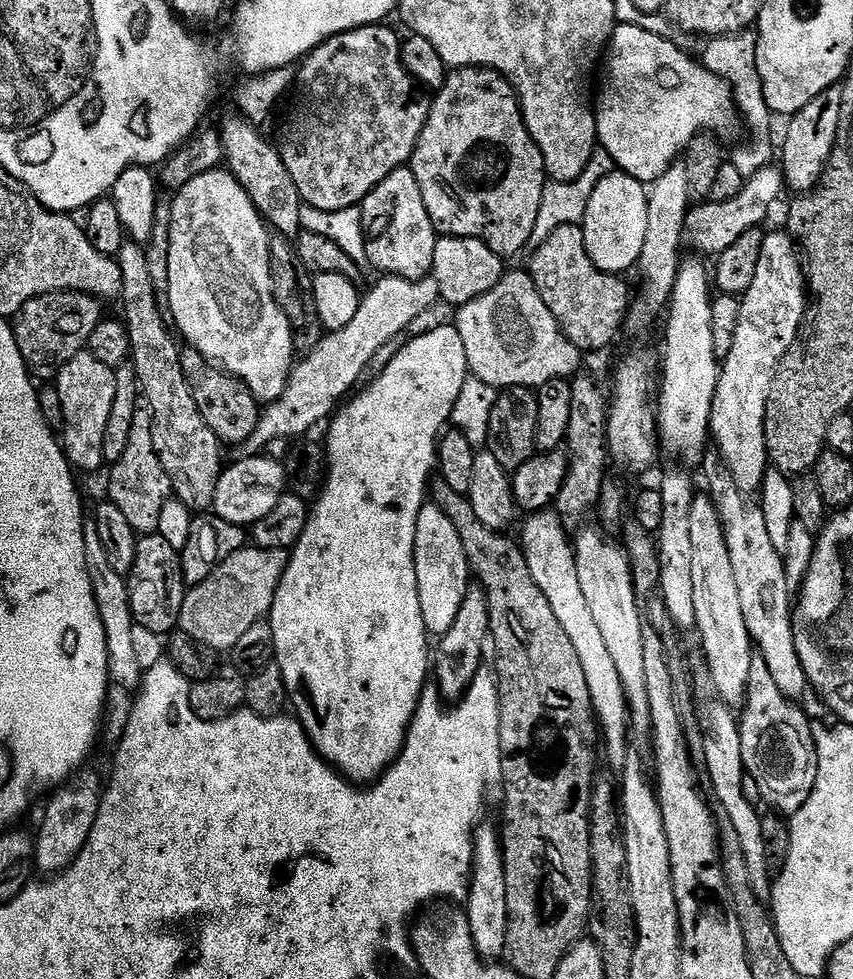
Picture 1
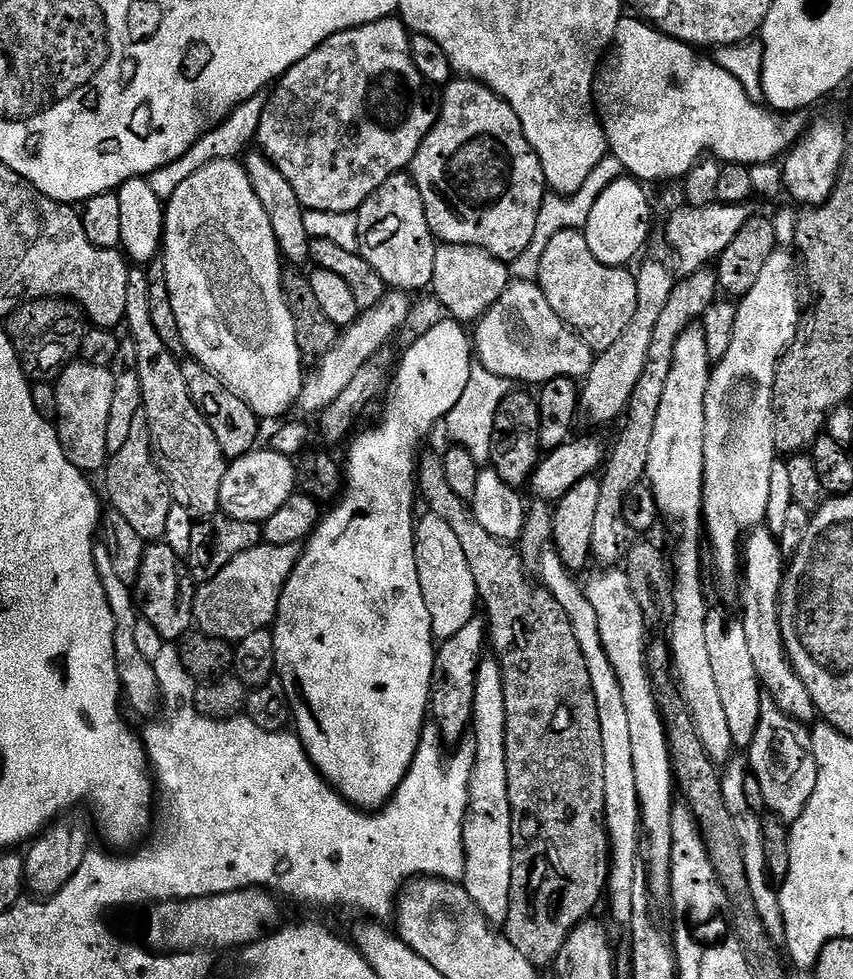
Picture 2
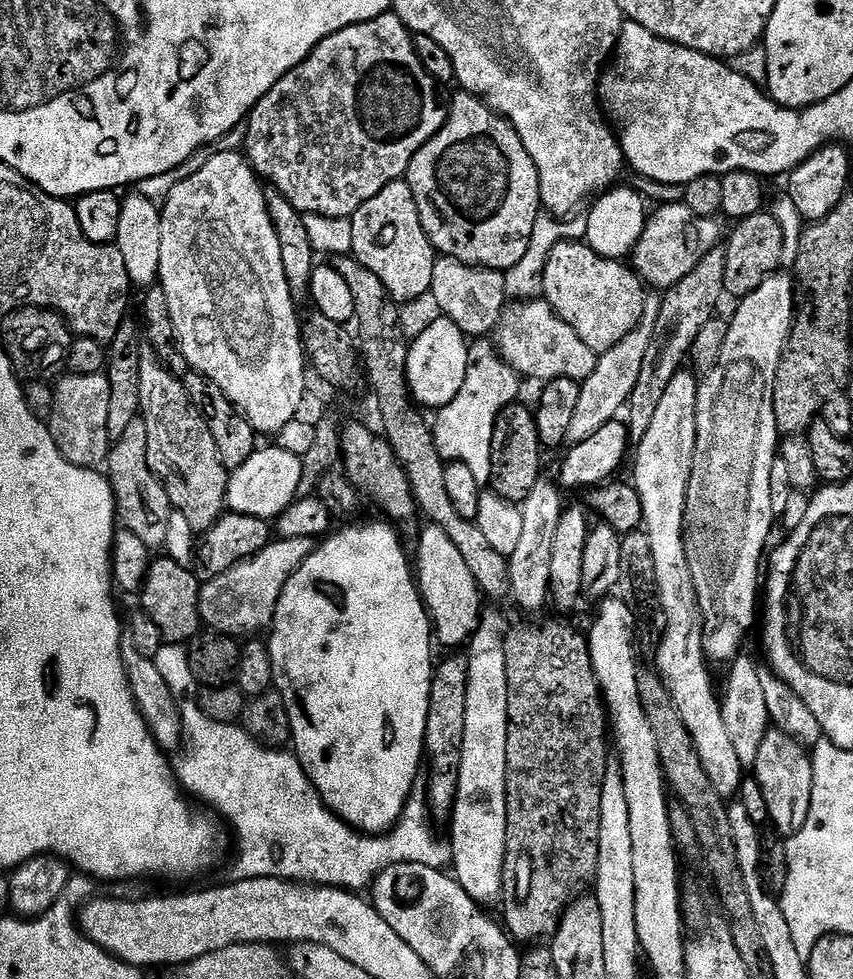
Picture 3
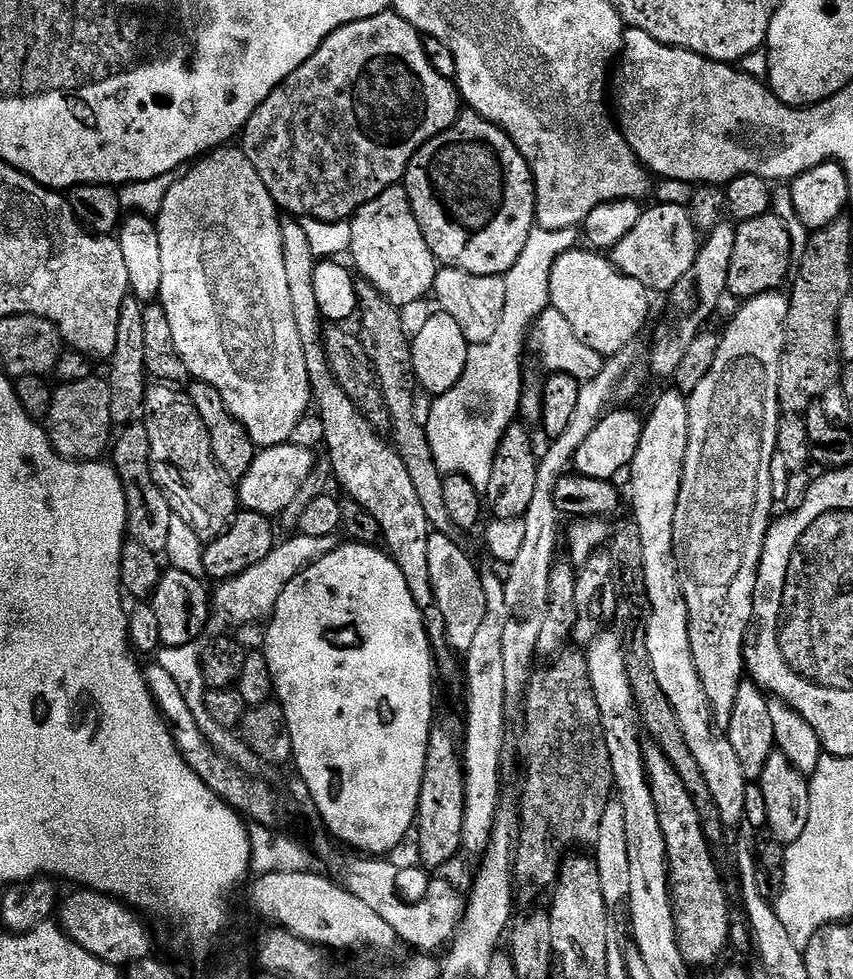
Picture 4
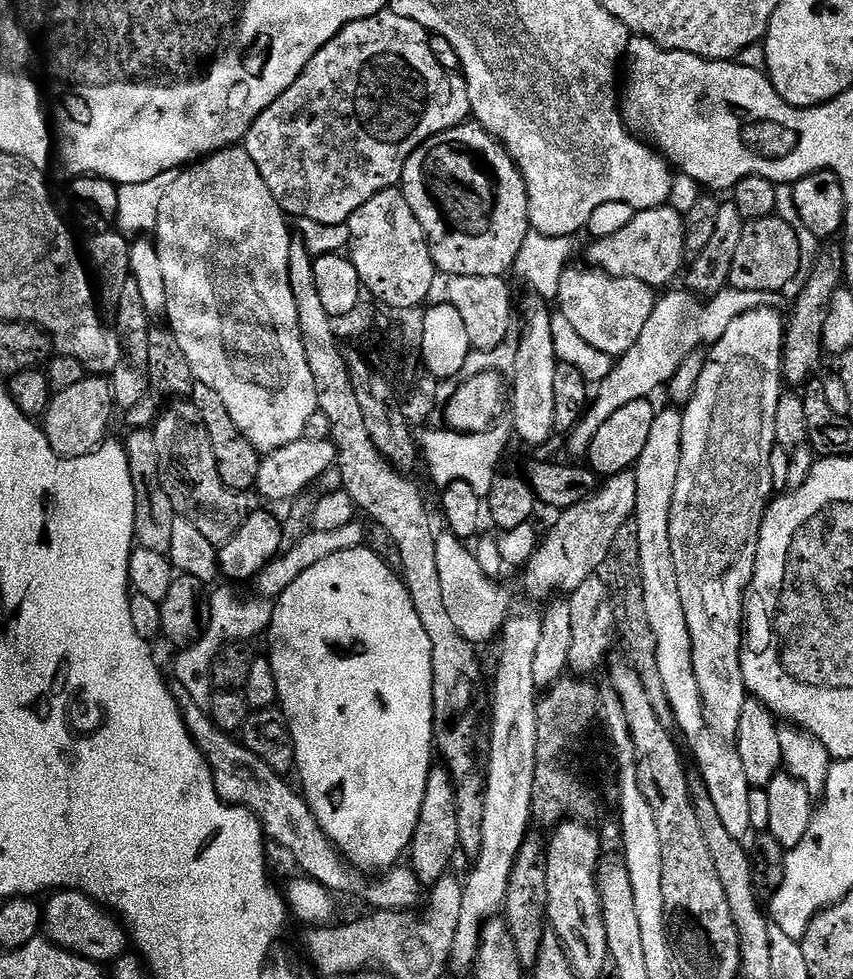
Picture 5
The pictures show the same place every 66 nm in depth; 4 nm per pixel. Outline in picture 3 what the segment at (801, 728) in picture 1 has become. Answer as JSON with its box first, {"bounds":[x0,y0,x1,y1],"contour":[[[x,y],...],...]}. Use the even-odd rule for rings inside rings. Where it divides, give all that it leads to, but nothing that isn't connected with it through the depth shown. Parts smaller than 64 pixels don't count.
{"bounds":[754,730,814,838],"contour":[[[770,730],[766,738],[762,738],[754,775],[760,783],[764,808],[768,811],[773,826],[781,832],[781,837],[787,838],[802,830],[802,826],[806,826],[806,814],[810,814],[810,794],[814,786],[814,770],[809,749],[784,731]]]}

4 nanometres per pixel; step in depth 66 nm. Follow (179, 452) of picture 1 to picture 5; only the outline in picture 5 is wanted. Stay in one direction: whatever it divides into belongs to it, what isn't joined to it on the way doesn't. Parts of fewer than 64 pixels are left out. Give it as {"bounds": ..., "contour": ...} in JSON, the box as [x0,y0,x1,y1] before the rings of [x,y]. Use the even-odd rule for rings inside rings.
{"bounds":[151,402,250,546],"contour":[[[172,402],[156,420],[151,429],[158,446],[158,474],[162,490],[170,498],[177,516],[186,518],[202,538],[217,546],[226,543],[246,522],[250,511],[248,496],[230,490],[218,474],[218,462],[214,462],[214,446],[210,446],[210,434],[202,422],[198,410],[191,402]]]}

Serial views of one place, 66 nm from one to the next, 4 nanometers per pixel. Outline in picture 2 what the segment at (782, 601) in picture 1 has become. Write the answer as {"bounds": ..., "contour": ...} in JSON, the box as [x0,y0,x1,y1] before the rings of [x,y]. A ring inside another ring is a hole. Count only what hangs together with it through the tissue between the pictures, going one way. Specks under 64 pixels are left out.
{"bounds":[740,526,818,726],"contour":[[[767,526],[752,529],[742,544],[742,585],[740,598],[744,602],[742,623],[746,630],[746,642],[750,645],[750,655],[754,670],[760,679],[760,687],[776,705],[790,718],[805,726],[817,723],[818,713],[806,682],[798,676],[794,666],[788,661],[788,651],[782,638],[780,625],[780,591],[784,585],[786,557],[780,551],[780,541]]]}

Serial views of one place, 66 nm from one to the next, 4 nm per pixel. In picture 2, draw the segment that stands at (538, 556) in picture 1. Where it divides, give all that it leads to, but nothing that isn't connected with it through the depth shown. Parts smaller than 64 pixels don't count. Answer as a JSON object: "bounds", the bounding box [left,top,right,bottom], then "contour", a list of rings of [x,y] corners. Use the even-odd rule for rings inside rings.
{"bounds":[538,550,642,926],"contour":[[[544,550],[540,556],[540,576],[538,580],[543,587],[562,606],[566,618],[570,618],[570,626],[574,626],[574,638],[578,638],[578,646],[586,658],[586,670],[590,672],[590,686],[594,686],[594,702],[598,706],[598,722],[602,725],[602,758],[606,777],[606,806],[604,807],[604,827],[608,832],[610,849],[610,867],[607,869],[606,904],[612,916],[624,926],[631,925],[634,910],[634,882],[638,878],[636,872],[636,846],[642,832],[640,823],[640,803],[638,802],[638,786],[634,786],[634,757],[631,754],[630,722],[623,704],[622,688],[618,686],[618,674],[614,674],[614,666],[610,666],[610,658],[606,658],[606,650],[602,646],[602,634],[598,634],[598,614],[594,614],[594,606],[590,606],[590,598],[575,575],[569,572],[562,558],[555,550]]]}

